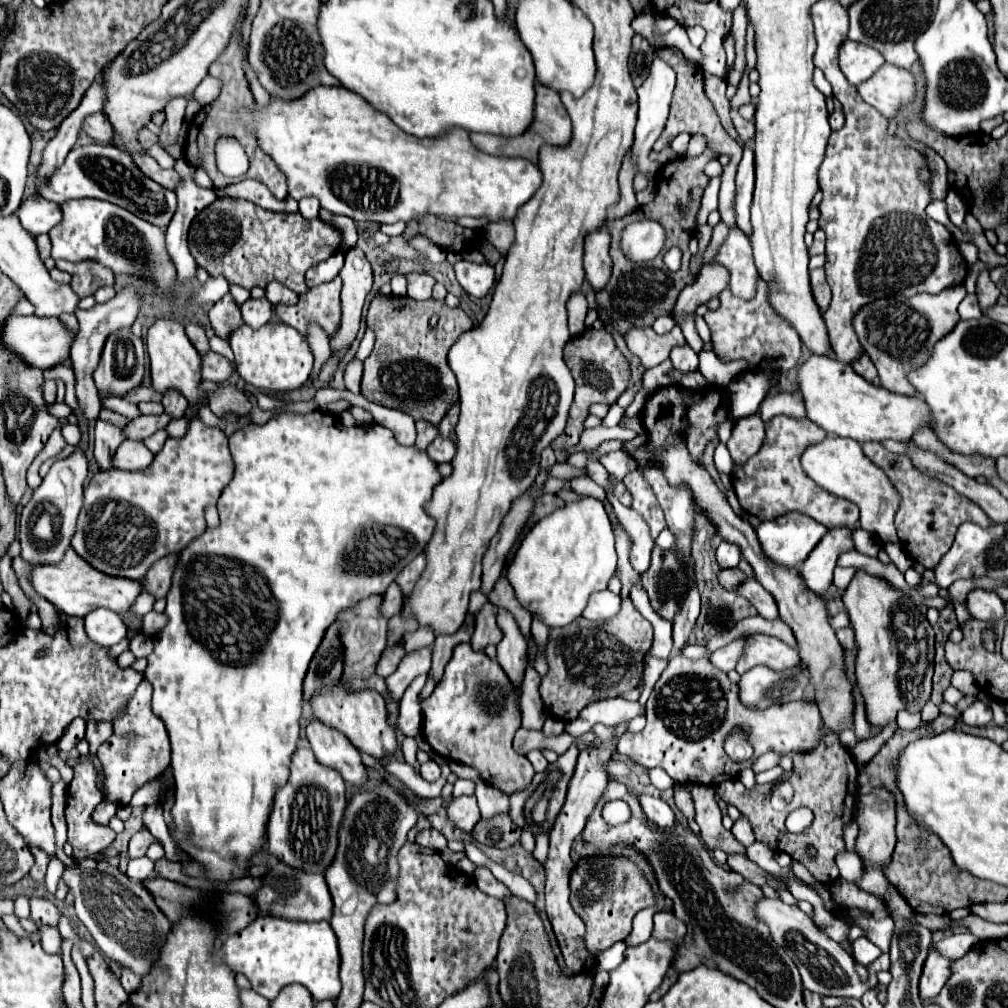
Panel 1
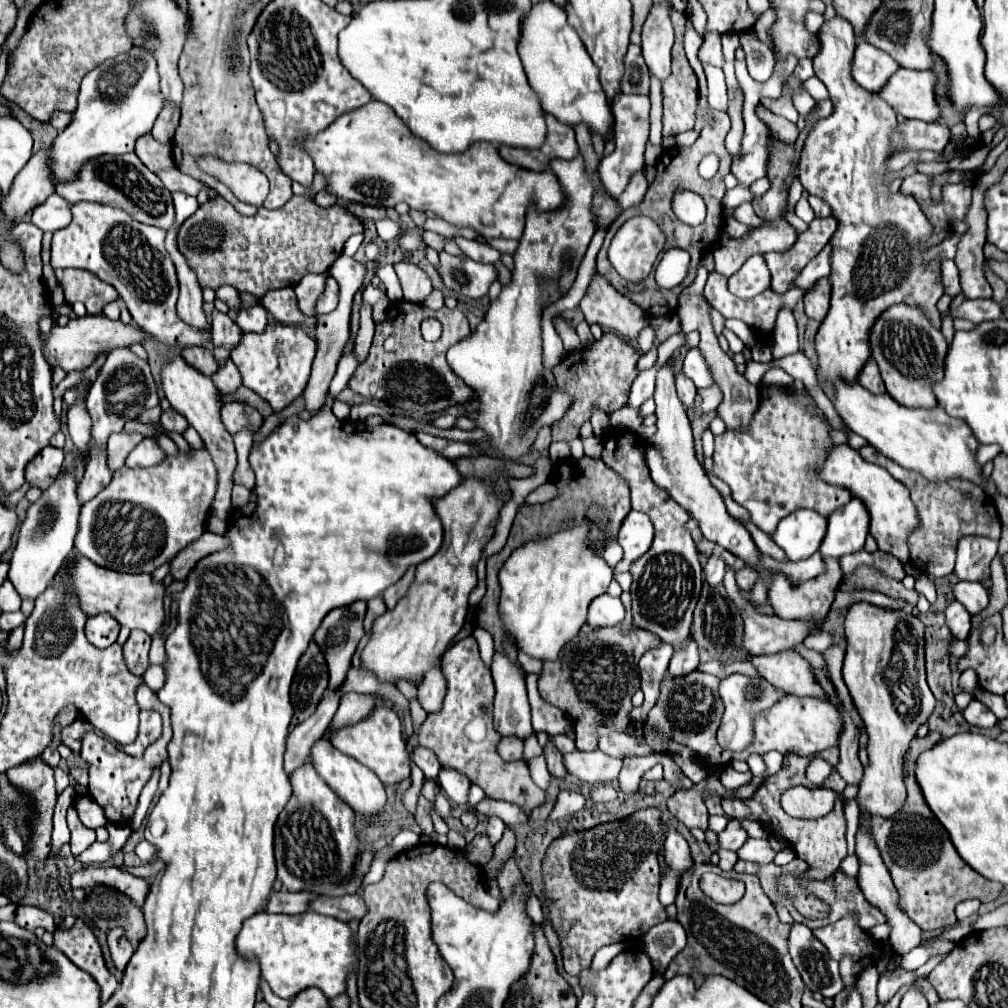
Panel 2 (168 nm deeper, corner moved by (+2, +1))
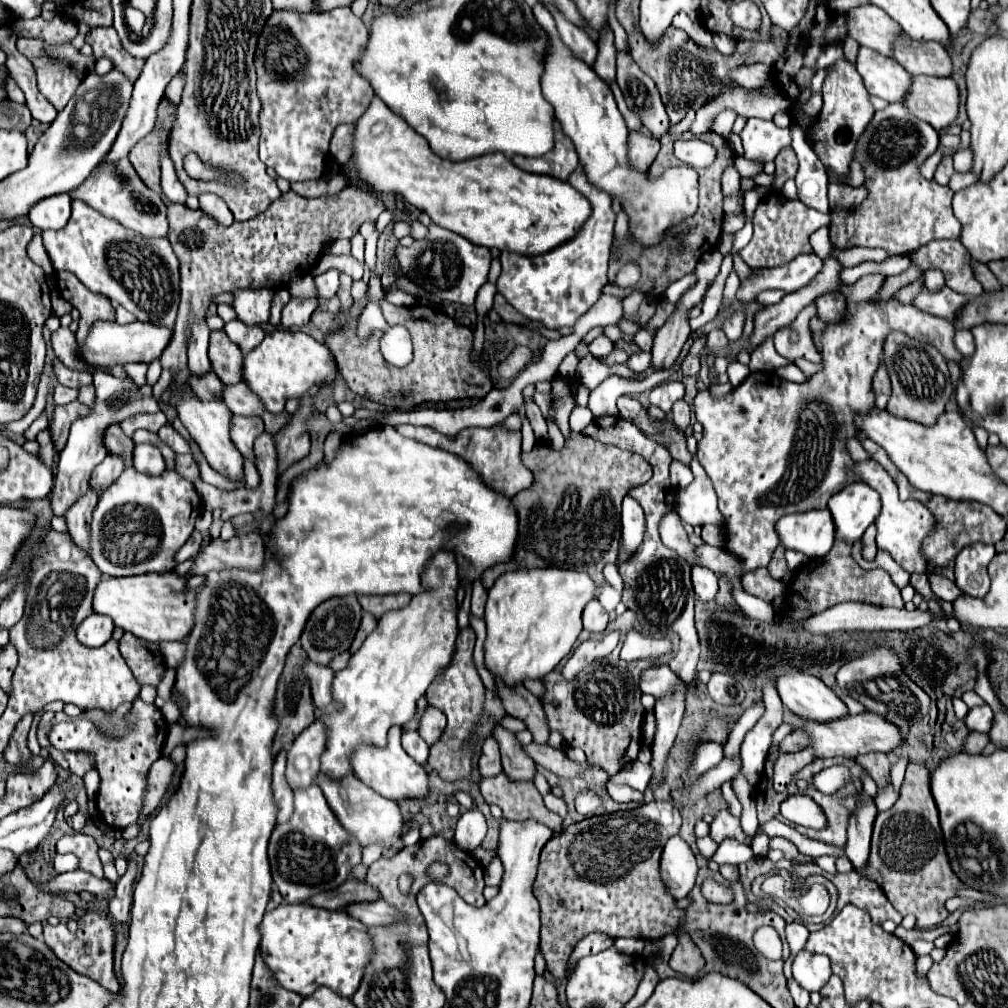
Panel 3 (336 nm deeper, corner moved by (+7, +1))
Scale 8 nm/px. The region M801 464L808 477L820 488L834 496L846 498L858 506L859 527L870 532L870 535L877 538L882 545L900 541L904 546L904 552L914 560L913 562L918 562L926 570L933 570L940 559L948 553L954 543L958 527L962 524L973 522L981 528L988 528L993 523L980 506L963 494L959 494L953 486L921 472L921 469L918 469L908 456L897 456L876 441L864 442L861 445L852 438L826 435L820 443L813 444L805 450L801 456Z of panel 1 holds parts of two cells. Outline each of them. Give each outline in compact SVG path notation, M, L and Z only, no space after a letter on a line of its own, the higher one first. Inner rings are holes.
M826 435L820 443L805 450L801 464L808 477L820 488L858 506L859 527L870 532L882 545L899 542L895 516L900 508L901 496L888 475L864 456L860 443L852 438Z
M876 441L864 442L861 448L864 456L882 469L898 490L901 504L895 516L897 536L904 546L904 552L914 560L913 562L918 562L926 570L933 570L940 559L948 553L954 543L958 527L962 524L973 522L981 528L991 527L993 521L980 506L963 494L959 494L953 486L921 472L908 456L897 456Z

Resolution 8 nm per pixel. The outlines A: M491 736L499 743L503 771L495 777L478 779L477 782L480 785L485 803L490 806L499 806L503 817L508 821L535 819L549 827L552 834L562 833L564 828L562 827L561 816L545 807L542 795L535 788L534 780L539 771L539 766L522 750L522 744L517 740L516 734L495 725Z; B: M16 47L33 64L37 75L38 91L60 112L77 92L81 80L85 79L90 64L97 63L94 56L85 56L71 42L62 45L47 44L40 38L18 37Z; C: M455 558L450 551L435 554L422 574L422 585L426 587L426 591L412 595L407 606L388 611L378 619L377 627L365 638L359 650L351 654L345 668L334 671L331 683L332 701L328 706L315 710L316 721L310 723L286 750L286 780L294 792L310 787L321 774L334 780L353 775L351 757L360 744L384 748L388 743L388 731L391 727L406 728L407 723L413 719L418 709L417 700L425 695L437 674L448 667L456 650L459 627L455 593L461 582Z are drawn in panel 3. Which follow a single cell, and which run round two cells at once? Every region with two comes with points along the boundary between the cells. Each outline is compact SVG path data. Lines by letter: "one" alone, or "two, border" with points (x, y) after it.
A: two, border (501, 772), (515, 781), (533, 782)
B: one
C: two, border (316, 720), (320, 719), (323, 722), (327, 732), (324, 750), (319, 758), (318, 775)

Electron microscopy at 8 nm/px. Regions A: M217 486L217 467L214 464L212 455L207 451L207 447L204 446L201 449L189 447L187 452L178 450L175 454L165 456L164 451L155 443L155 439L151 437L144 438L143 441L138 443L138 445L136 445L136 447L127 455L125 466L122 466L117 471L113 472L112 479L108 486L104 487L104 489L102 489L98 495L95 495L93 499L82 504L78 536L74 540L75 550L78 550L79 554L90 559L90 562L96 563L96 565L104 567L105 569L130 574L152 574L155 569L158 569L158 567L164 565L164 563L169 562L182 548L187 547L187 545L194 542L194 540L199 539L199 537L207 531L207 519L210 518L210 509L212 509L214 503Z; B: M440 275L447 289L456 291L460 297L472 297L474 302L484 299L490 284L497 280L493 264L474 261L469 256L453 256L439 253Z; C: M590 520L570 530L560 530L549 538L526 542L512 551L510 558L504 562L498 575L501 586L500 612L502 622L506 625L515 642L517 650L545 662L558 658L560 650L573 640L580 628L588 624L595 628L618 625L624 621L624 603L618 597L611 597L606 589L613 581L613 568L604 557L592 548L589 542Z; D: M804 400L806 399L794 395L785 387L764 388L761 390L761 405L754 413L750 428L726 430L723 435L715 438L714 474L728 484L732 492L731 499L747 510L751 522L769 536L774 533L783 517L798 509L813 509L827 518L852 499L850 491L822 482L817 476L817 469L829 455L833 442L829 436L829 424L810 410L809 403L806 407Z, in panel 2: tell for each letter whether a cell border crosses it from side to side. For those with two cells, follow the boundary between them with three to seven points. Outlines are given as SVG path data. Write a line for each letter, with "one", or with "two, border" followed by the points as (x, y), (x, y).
A: two, border (165, 456), (151, 466), (125, 466)
B: one
C: two, border (605, 593), (599, 594), (589, 603), (586, 611), (586, 623)
D: one

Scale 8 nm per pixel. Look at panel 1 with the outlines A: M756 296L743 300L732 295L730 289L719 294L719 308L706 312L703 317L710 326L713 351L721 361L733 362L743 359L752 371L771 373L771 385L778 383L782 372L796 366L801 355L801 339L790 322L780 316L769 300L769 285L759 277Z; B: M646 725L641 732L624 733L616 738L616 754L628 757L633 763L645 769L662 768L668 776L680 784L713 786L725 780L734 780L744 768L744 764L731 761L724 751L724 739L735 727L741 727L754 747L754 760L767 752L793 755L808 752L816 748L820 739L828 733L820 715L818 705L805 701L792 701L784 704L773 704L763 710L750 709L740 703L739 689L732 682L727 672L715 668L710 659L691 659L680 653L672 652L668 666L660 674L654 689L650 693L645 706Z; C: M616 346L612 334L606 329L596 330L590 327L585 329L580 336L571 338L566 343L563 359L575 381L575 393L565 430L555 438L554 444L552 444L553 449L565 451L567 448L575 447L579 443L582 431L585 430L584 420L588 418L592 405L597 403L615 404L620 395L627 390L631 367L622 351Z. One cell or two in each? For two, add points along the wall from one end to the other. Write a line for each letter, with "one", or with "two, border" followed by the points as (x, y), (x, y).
A: one
B: one
C: one

